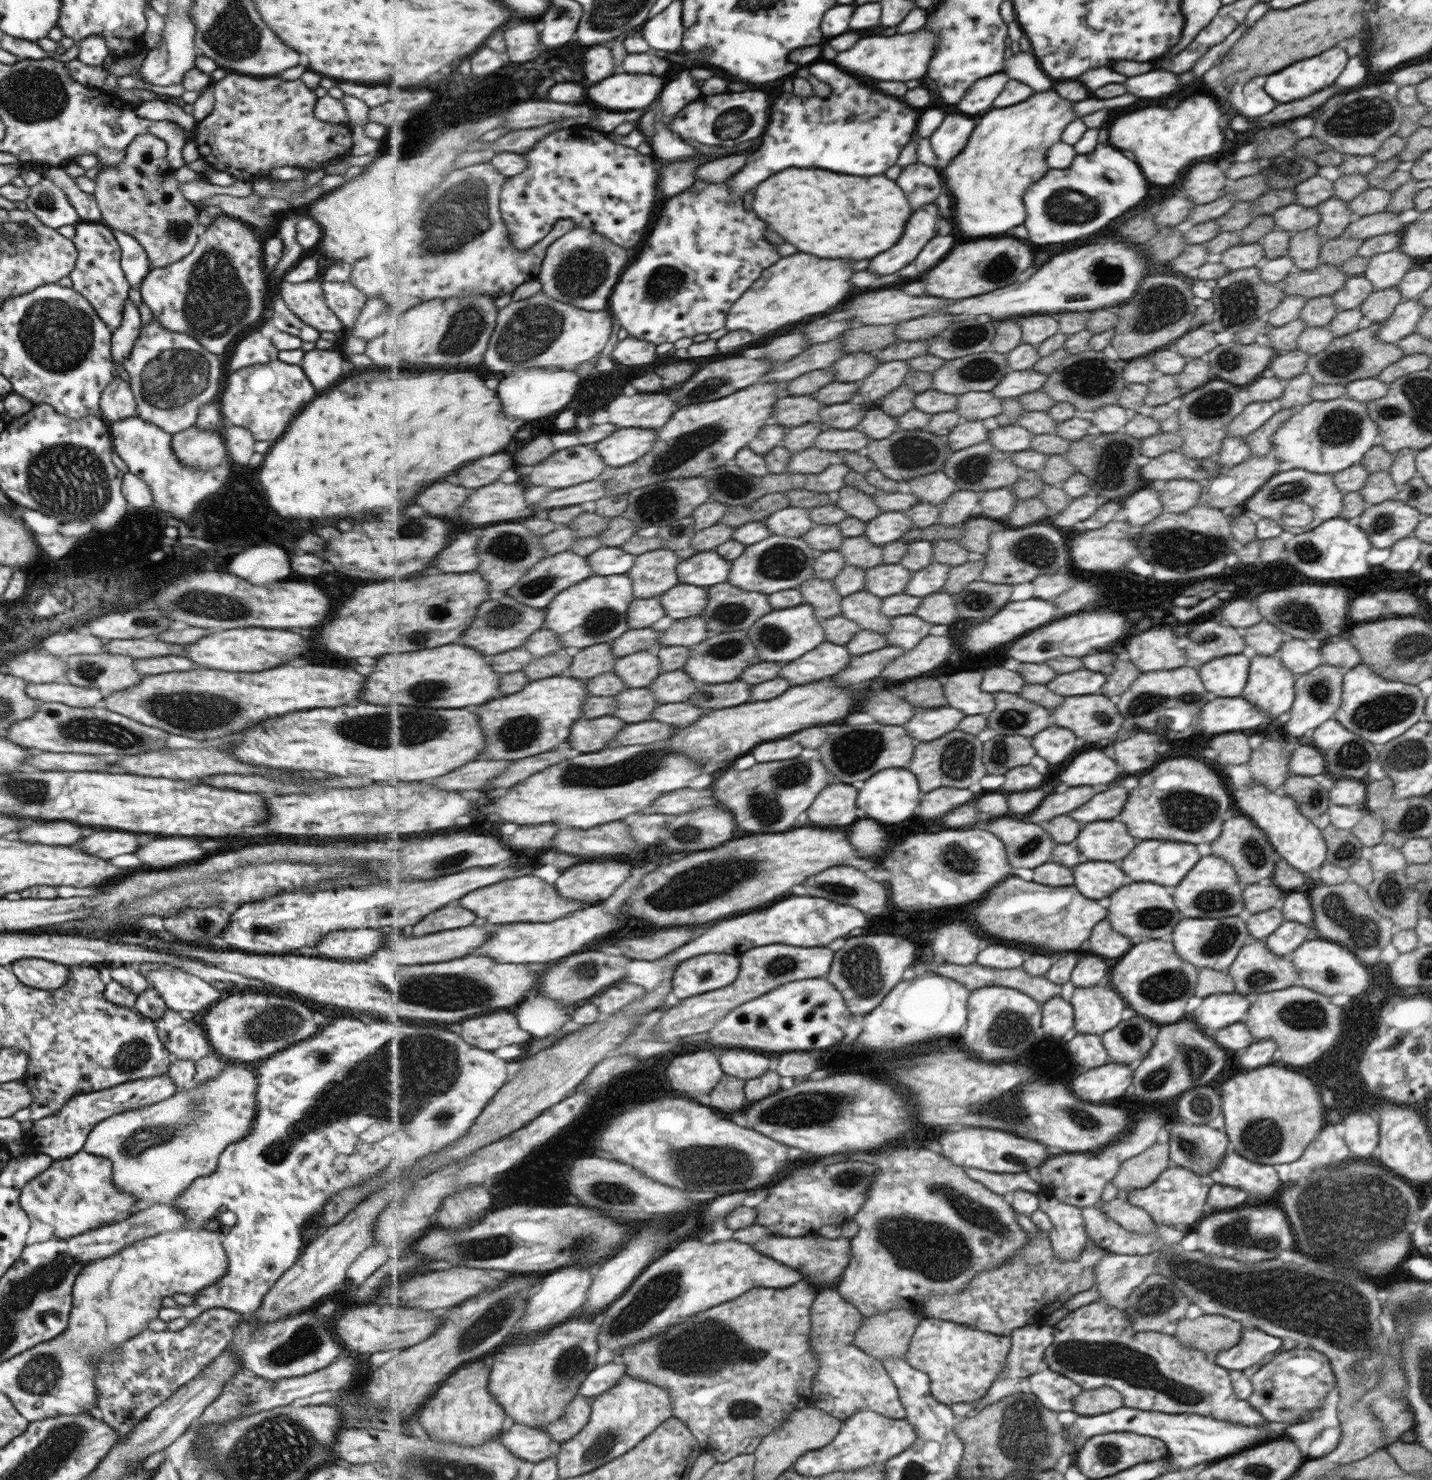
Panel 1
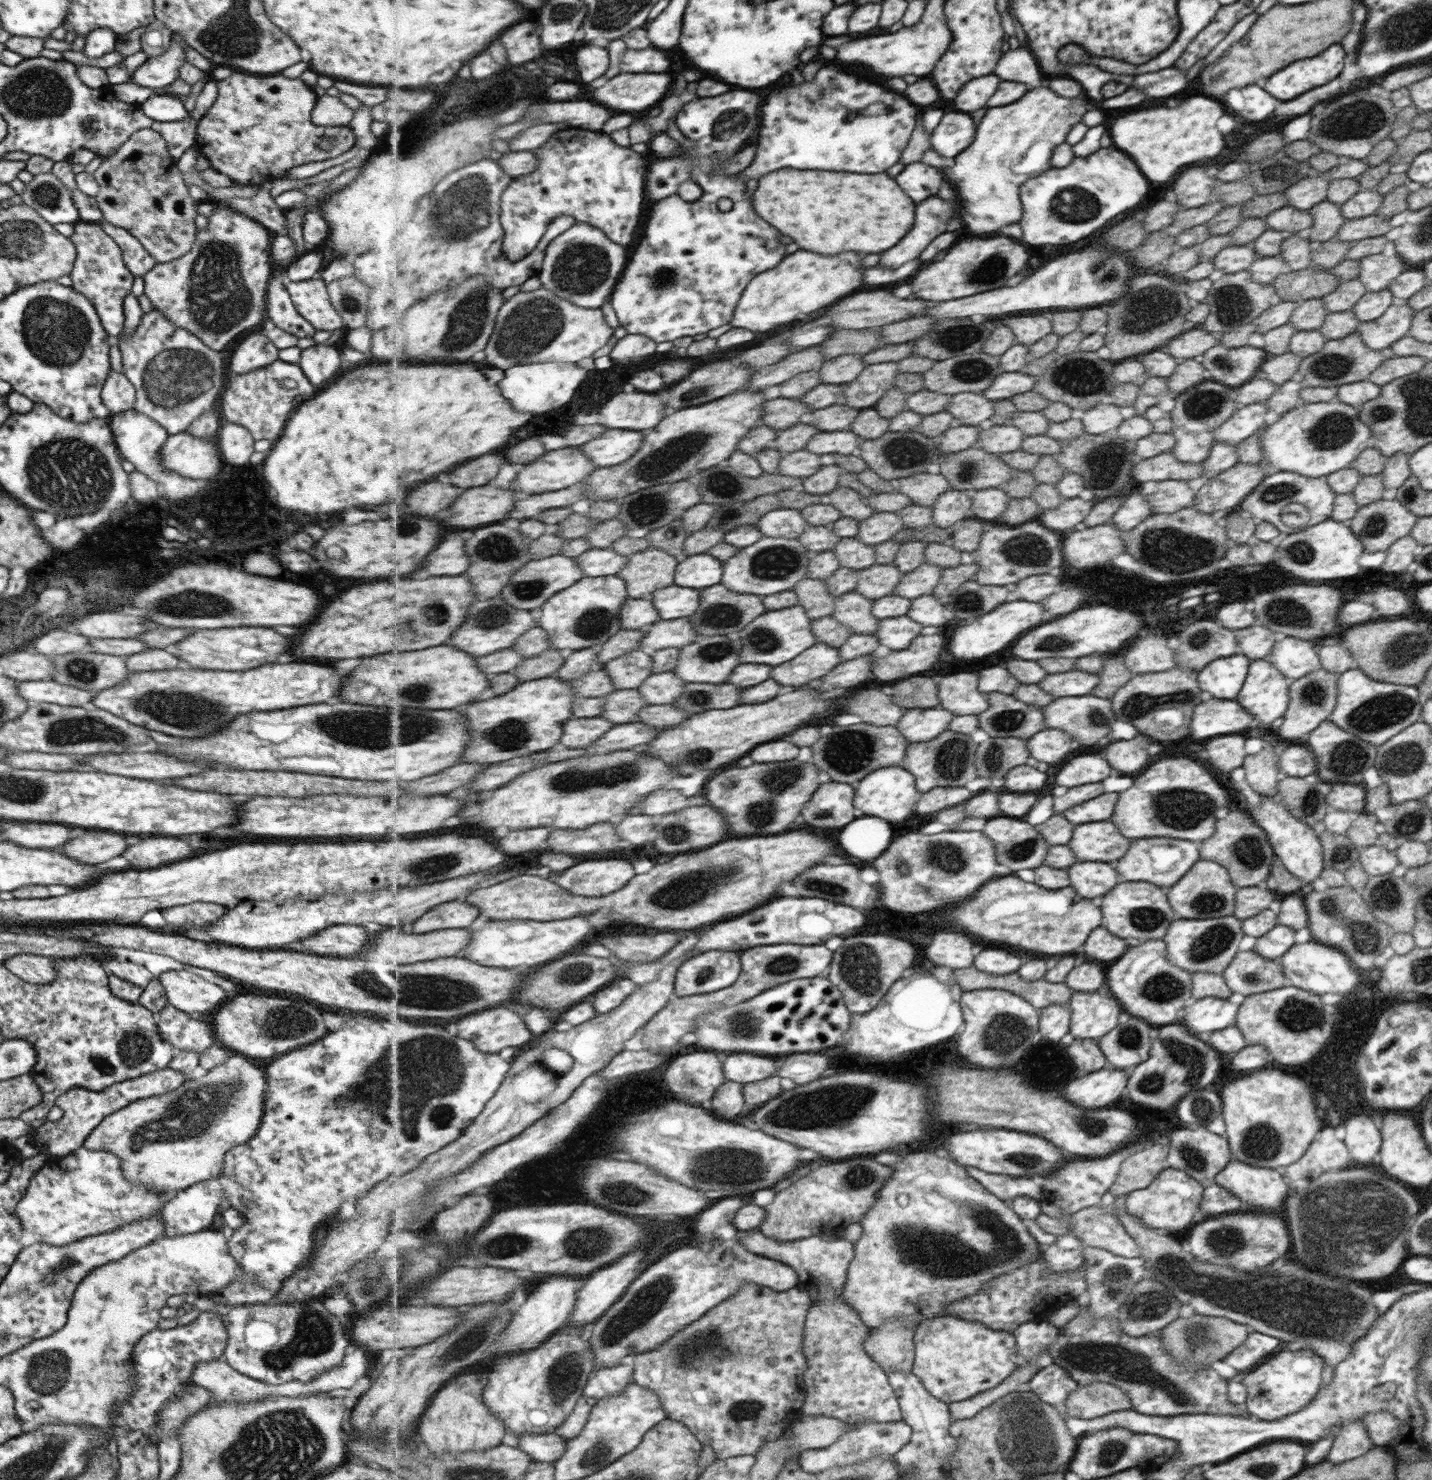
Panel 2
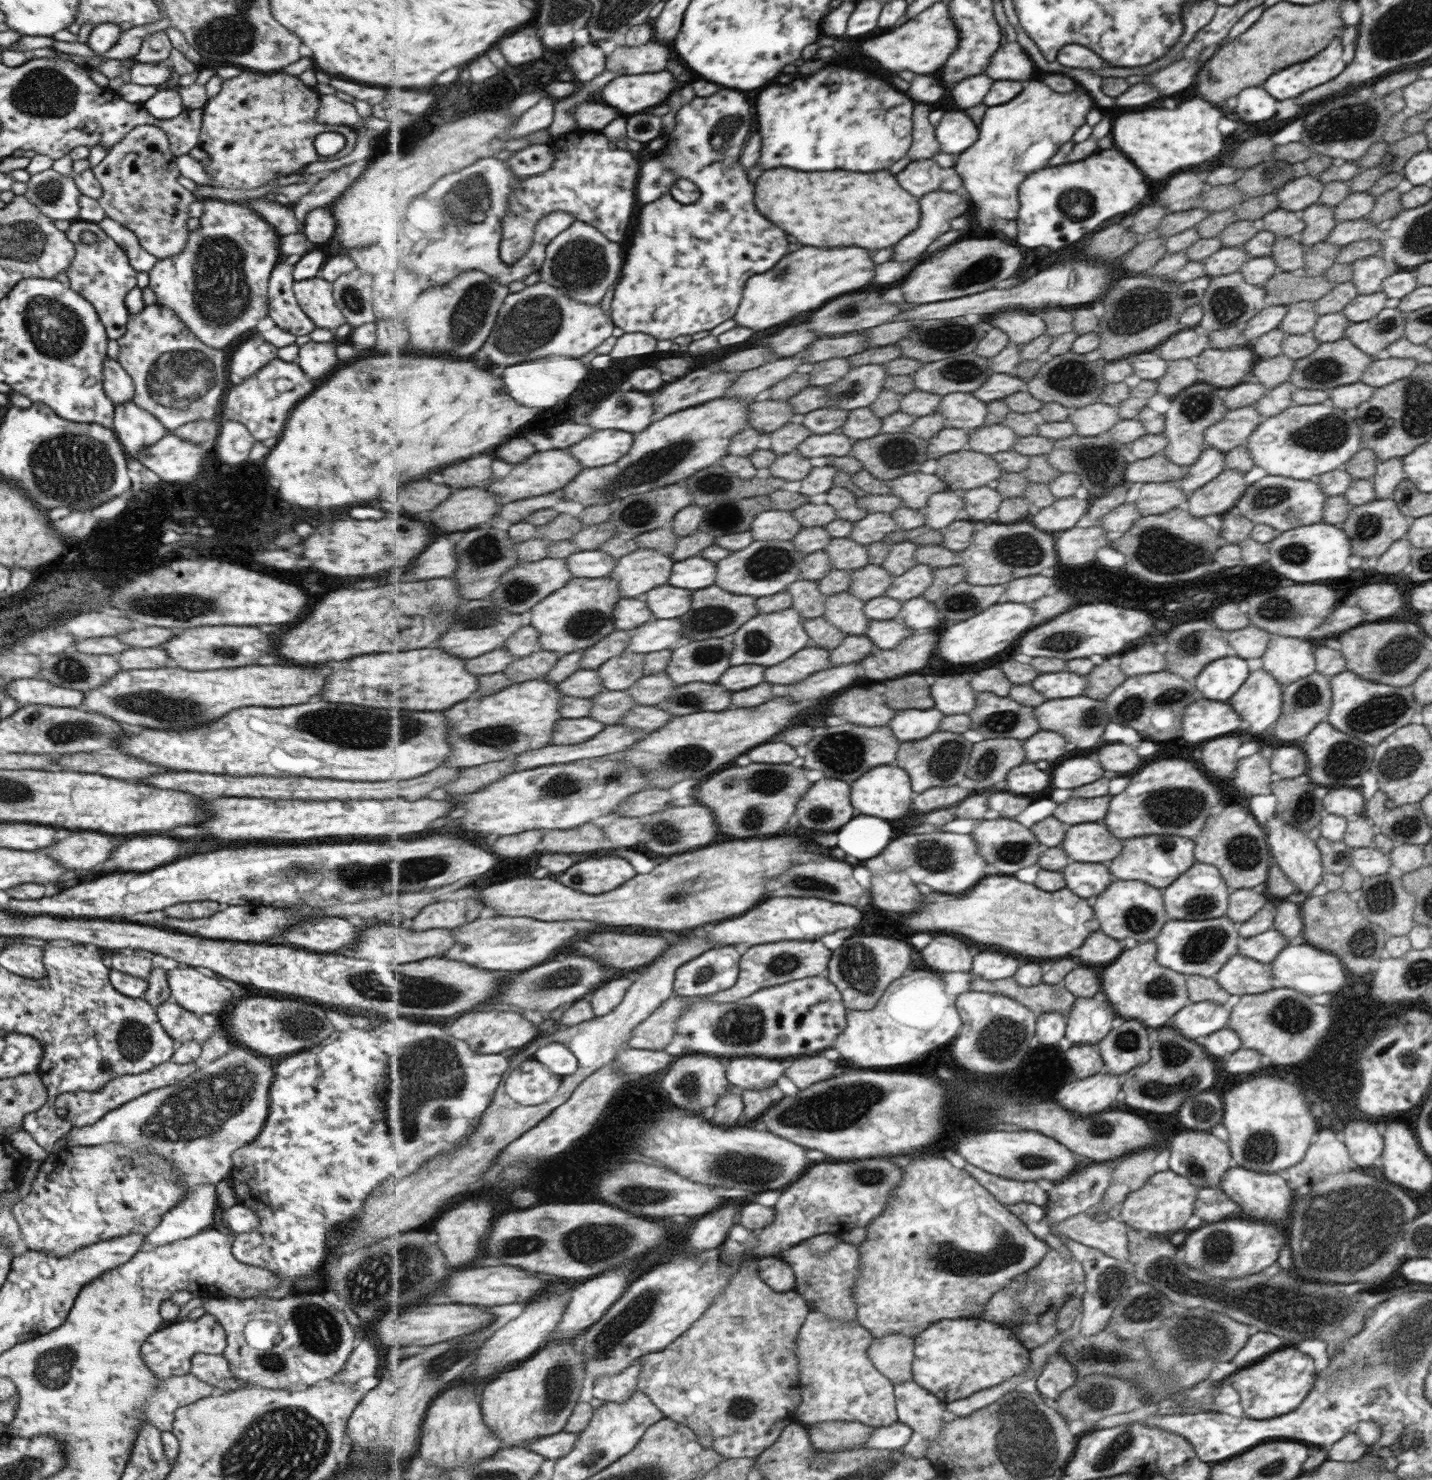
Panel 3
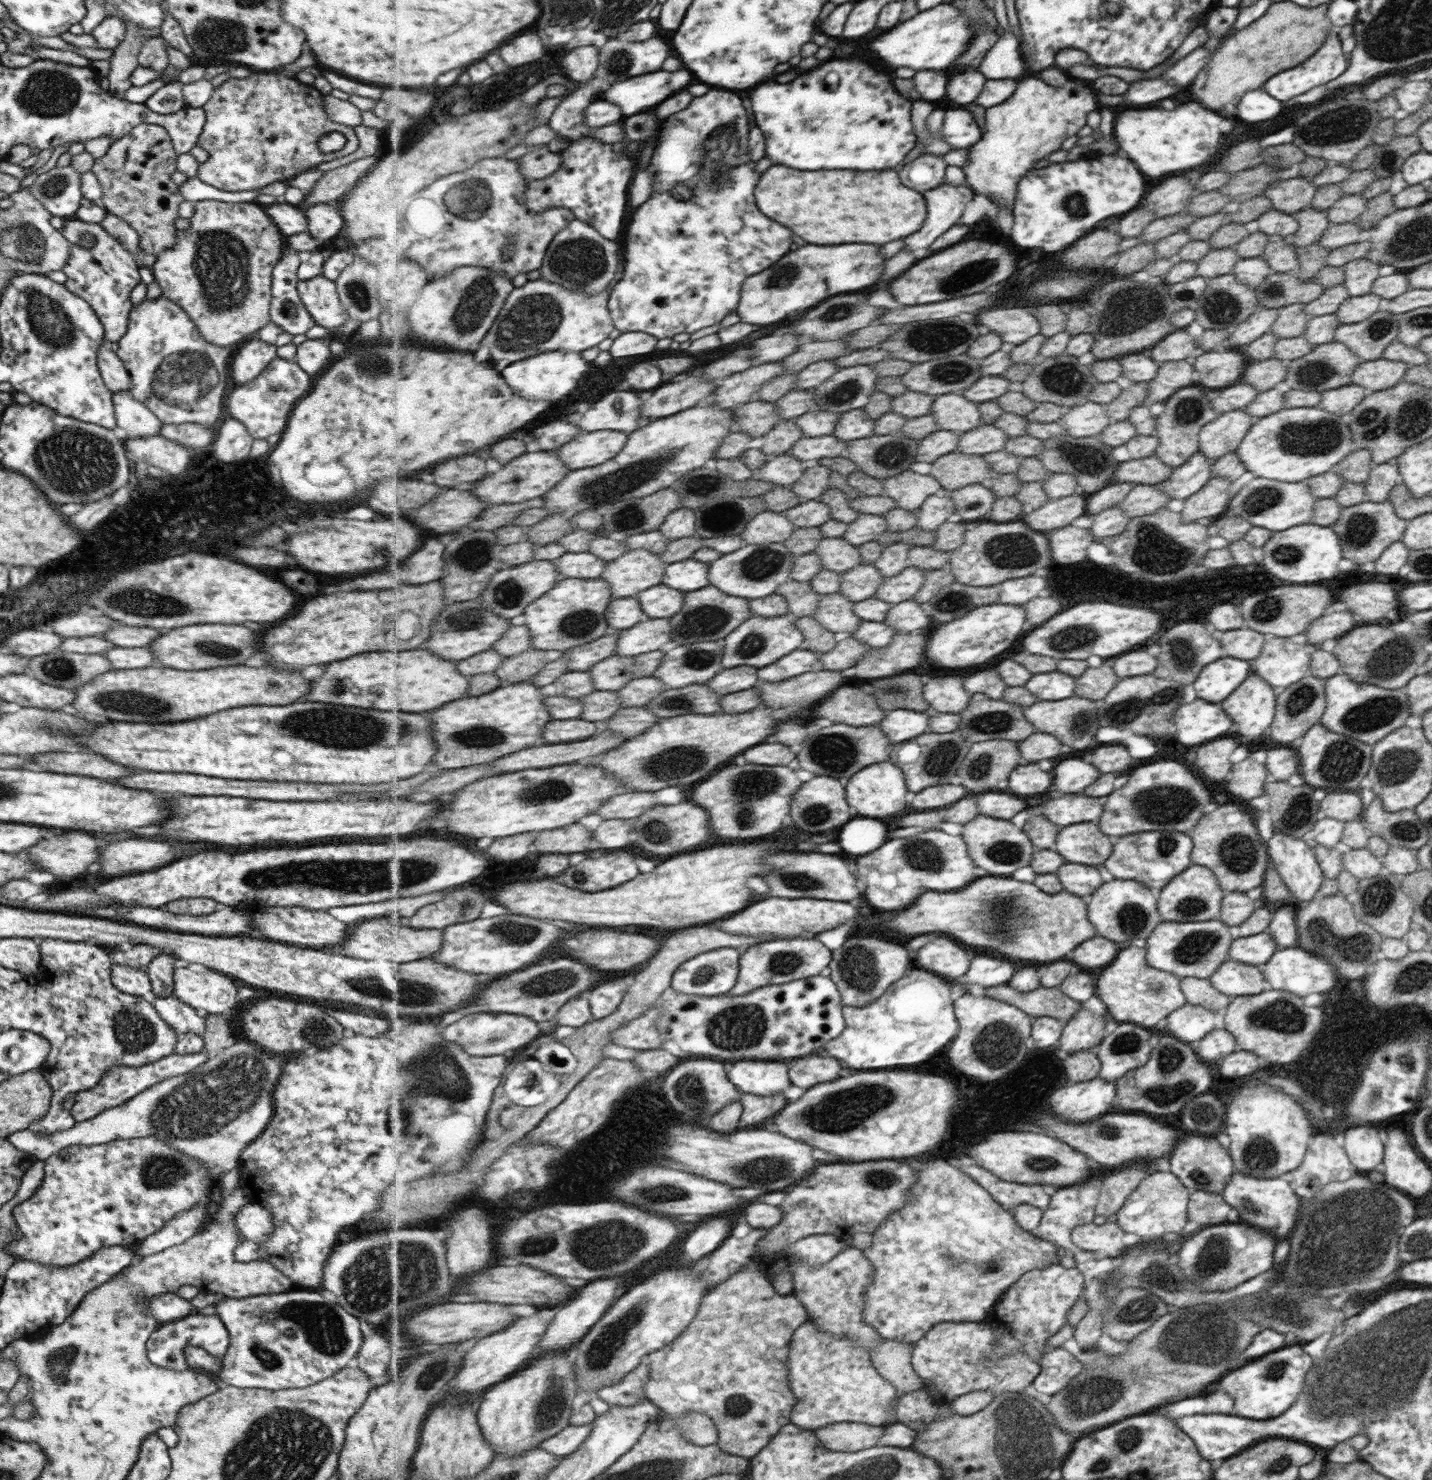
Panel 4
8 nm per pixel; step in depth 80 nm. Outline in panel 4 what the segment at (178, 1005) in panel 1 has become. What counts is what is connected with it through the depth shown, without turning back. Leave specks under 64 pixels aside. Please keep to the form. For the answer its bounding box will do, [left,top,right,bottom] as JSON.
[172,967,238,1015]

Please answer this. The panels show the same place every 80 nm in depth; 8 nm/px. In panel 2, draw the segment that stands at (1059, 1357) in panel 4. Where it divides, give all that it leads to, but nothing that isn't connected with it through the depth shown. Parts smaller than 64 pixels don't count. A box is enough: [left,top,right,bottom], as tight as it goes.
[1029,1362,1078,1409]

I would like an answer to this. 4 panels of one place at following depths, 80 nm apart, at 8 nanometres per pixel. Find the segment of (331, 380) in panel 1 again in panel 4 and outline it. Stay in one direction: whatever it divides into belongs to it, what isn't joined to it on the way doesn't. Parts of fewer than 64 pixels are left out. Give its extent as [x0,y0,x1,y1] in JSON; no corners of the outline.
[293,338,333,374]

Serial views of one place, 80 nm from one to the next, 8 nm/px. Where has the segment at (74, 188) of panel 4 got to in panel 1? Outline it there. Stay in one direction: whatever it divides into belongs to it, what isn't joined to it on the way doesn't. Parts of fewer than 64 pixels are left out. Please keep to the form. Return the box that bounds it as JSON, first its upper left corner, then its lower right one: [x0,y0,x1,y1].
[23,175,79,229]

